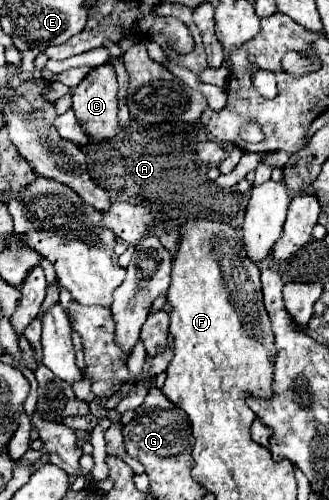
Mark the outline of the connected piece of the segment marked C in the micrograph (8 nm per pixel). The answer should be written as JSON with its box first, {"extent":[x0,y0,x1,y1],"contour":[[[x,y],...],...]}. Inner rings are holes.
{"extent":[73,63,119,141],"contour":[[[103,63],[85,75],[85,79],[77,85],[77,89],[73,89],[73,111],[79,123],[83,125],[85,133],[93,139],[105,141],[117,133],[119,105],[117,105],[117,75],[113,65]]]}

